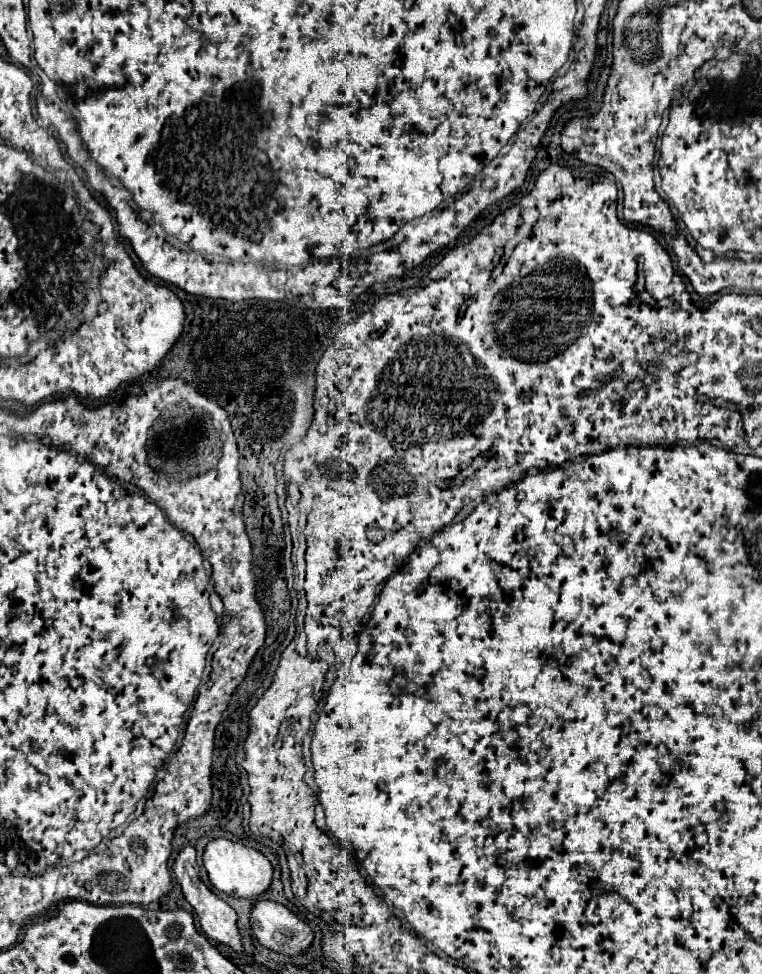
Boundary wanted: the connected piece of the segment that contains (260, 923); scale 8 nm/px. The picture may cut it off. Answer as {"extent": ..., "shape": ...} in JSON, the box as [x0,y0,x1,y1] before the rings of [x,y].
{"extent":[250,898,314,956],"shape":[[[266,898],[254,900],[250,926],[262,946],[288,956],[306,952],[314,940],[308,924],[298,920],[286,906]]]}

